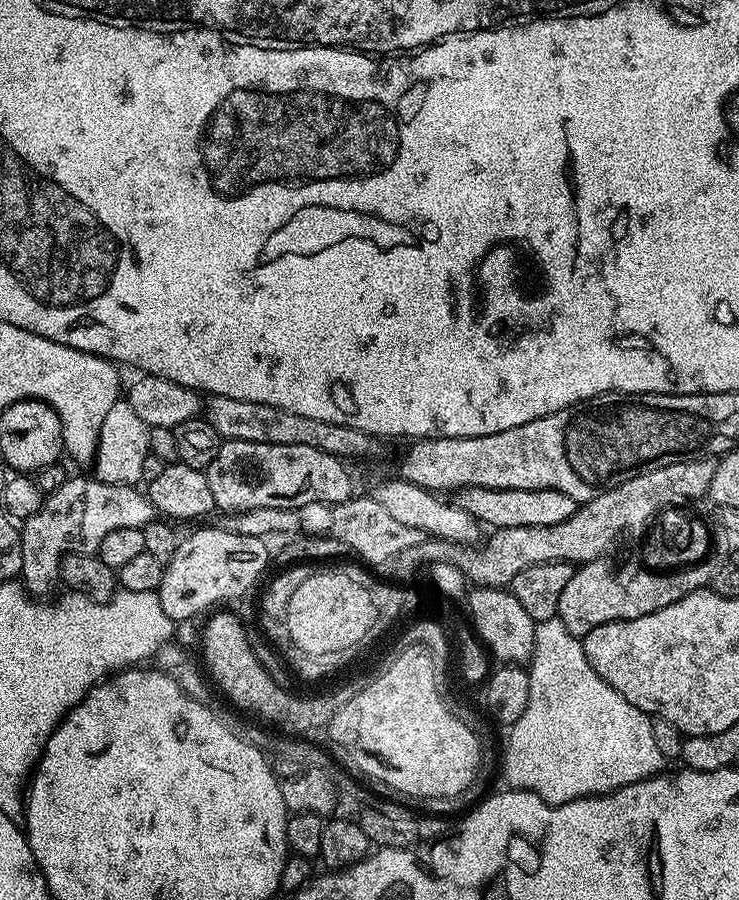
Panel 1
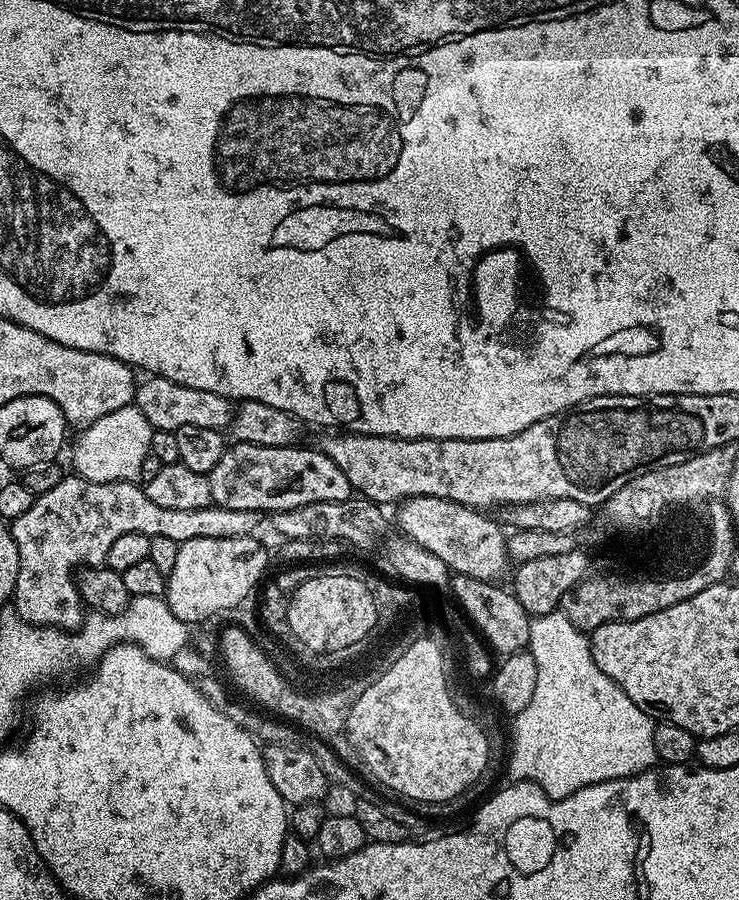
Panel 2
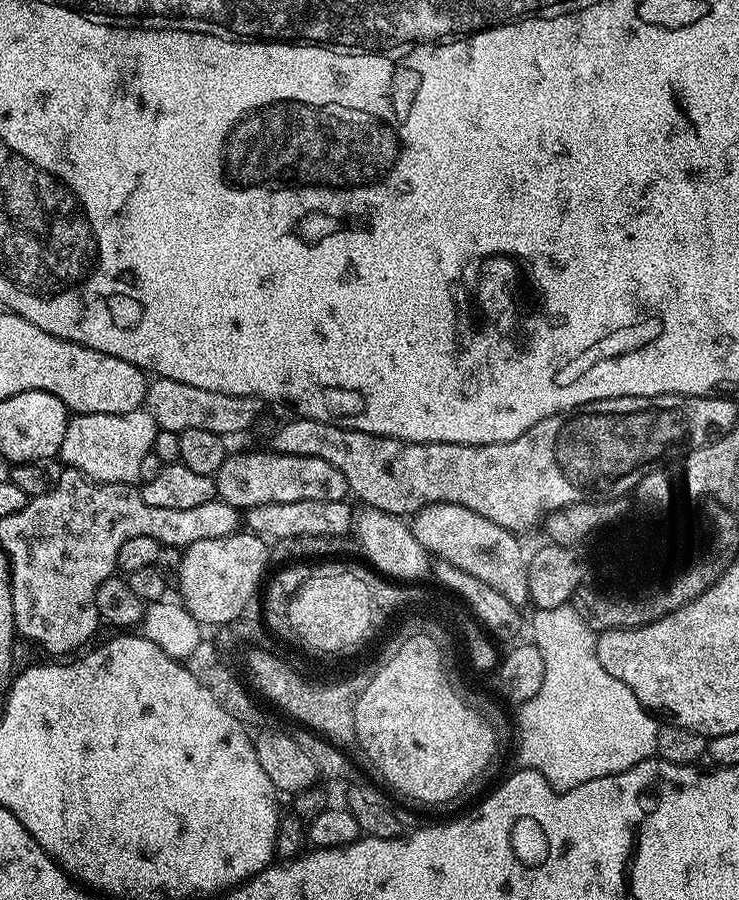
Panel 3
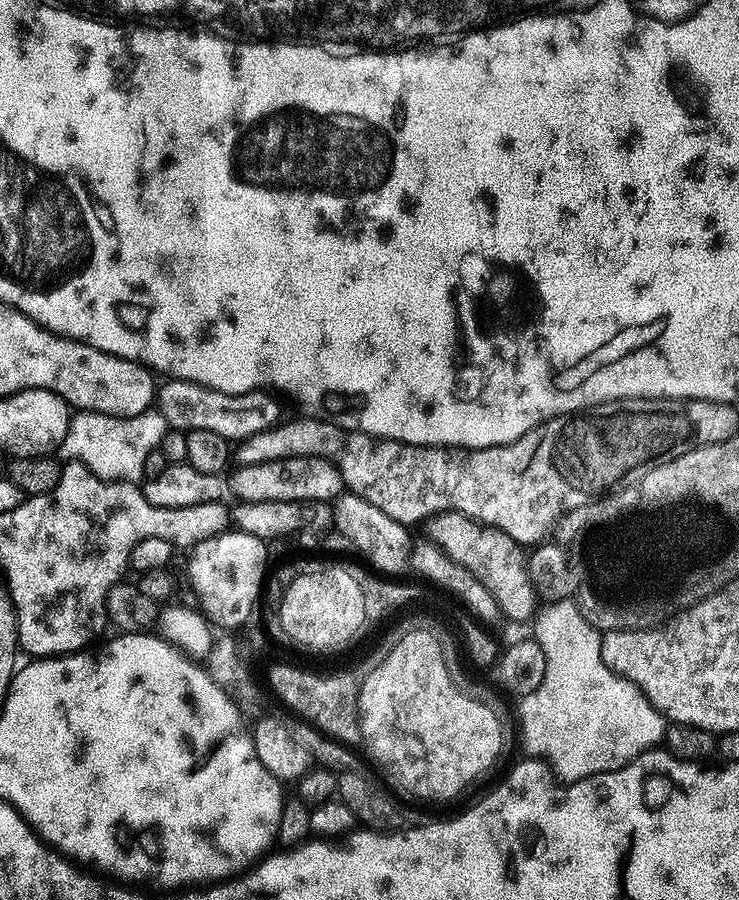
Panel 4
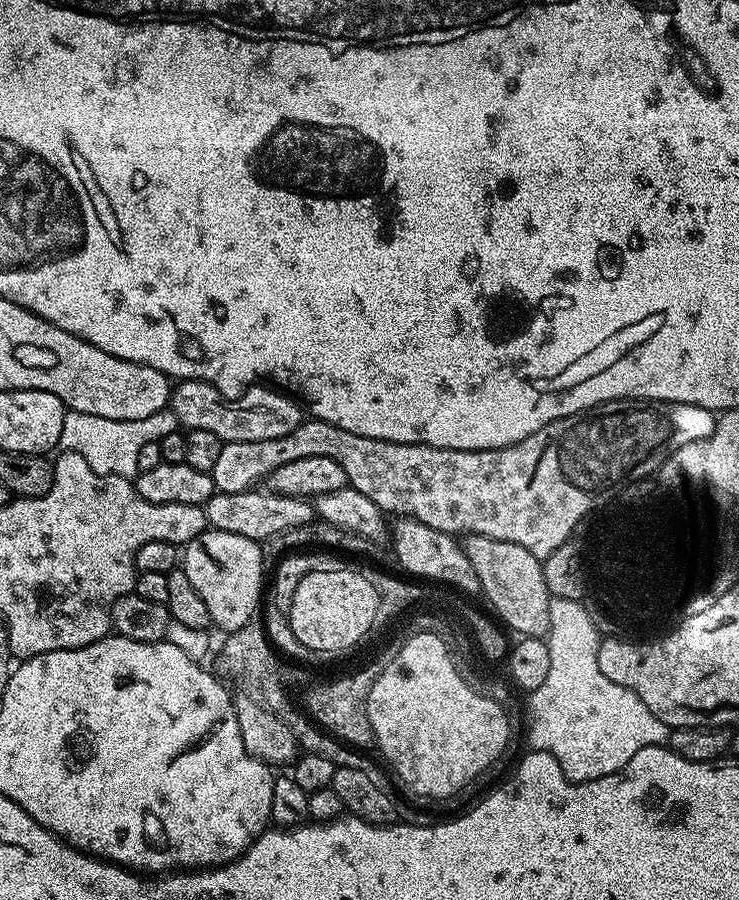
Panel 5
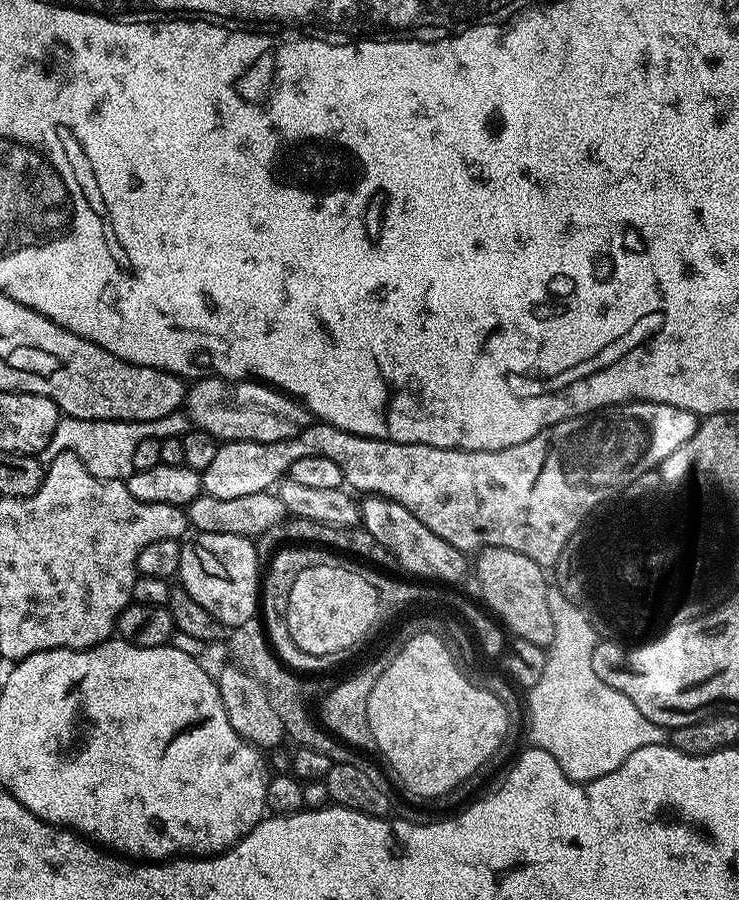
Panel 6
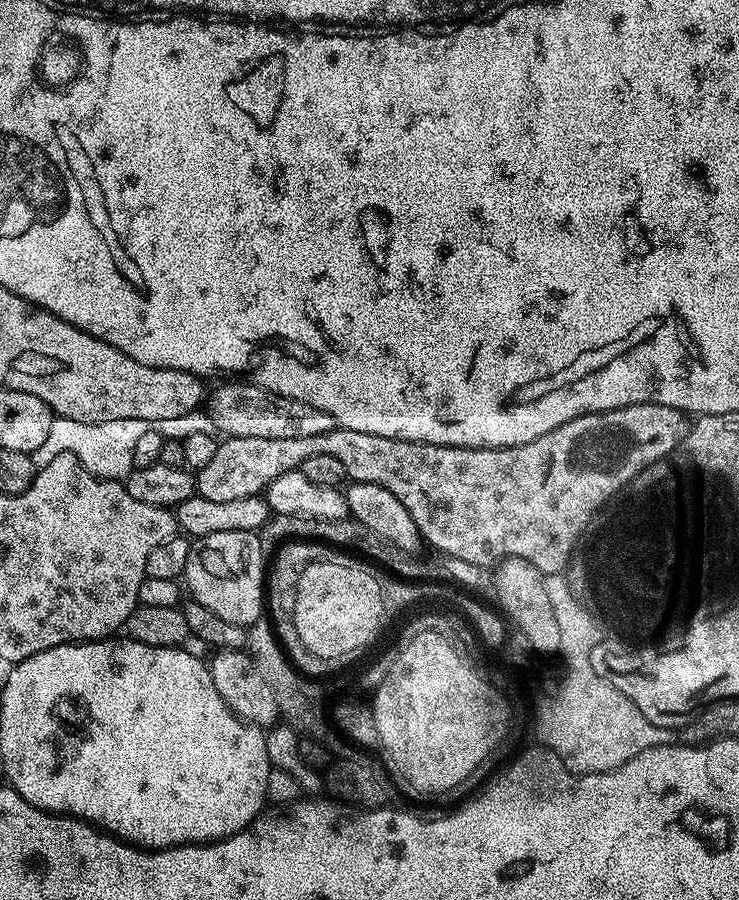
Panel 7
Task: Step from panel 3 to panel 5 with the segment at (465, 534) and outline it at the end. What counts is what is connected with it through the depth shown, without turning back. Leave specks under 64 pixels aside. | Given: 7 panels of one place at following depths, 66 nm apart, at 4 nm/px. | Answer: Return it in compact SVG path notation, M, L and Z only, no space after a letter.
M475 534L463 541L464 553L478 574L480 592L492 603L492 608L521 637L544 638L548 635L548 587L544 581L541 557L530 554L522 546L509 540L495 540Z

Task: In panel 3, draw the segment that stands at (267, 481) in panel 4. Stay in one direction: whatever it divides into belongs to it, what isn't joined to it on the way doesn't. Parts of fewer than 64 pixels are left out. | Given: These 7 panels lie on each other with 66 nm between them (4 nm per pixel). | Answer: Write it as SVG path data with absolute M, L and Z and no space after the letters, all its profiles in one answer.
M244 452L241 456L229 454L214 477L216 494L219 499L237 510L247 510L254 506L273 504L274 502L302 502L303 500L344 500L349 495L346 478L342 478L342 470L334 470L330 462L322 458L309 456L291 456L285 452Z

